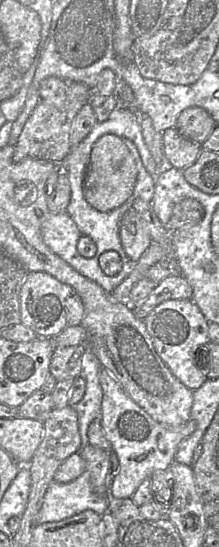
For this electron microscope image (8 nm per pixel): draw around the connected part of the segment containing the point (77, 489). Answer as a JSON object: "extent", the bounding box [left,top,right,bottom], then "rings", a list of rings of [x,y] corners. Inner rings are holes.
{"extent":[37,471,108,523],"rings":[[[84,471],[69,483],[52,481],[37,514],[37,523],[56,522],[92,510],[102,516],[108,511],[105,496],[93,492],[90,474]]]}

